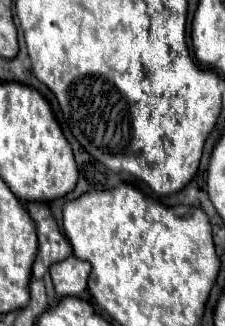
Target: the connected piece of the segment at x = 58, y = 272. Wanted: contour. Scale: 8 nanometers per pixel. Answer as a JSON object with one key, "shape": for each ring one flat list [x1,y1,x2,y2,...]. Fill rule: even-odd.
{"shape":[[69,256,51,268,51,280,55,286,55,294,59,298,65,296,81,296,87,288,91,266,75,256]]}

